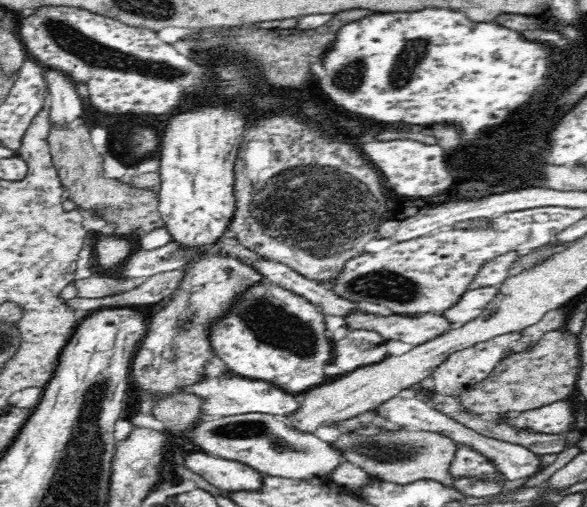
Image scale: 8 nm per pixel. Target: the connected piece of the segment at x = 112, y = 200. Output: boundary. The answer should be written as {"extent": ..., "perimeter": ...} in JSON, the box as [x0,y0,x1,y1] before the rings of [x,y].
{"extent":[47,118,165,238],"perimeter":[[[82,118],[67,127],[56,125],[51,121],[47,142],[49,142],[52,162],[60,182],[69,189],[68,199],[76,205],[77,209],[95,211],[97,215],[101,215],[103,221],[107,221],[107,225],[129,227],[127,236],[131,238],[139,237],[137,233],[149,233],[153,229],[164,227],[165,222],[158,208],[157,193],[150,189],[139,189],[103,175],[105,171],[103,156],[95,150],[89,131],[90,128]]]}

